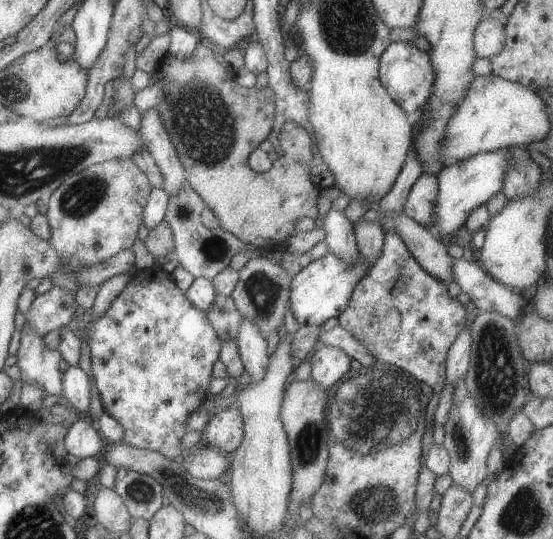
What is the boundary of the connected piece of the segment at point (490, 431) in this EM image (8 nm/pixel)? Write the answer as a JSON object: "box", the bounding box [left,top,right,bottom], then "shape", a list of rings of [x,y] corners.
{"box":[442,392,499,496],"shape":[[[467,392],[461,402],[456,406],[452,405],[447,422],[443,427],[445,436],[442,446],[446,448],[450,458],[449,478],[451,478],[453,485],[465,489],[472,496],[474,488],[481,483],[483,478],[488,476],[485,461],[492,444],[496,443],[499,438],[496,426],[478,411]]]}

